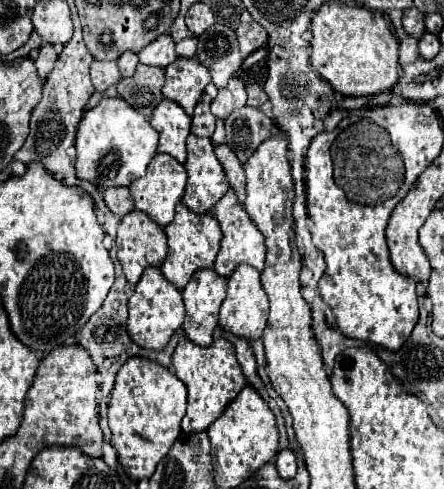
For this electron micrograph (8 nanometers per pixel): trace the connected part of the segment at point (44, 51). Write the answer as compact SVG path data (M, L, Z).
M44 42L44 44L42 44L42 48L40 48L40 56L38 56L38 60L36 60L38 76L40 76L42 80L44 80L44 78L50 74L50 70L54 68L54 62L56 62L56 58L58 58L58 52L56 52L54 44L48 44L48 42Z

